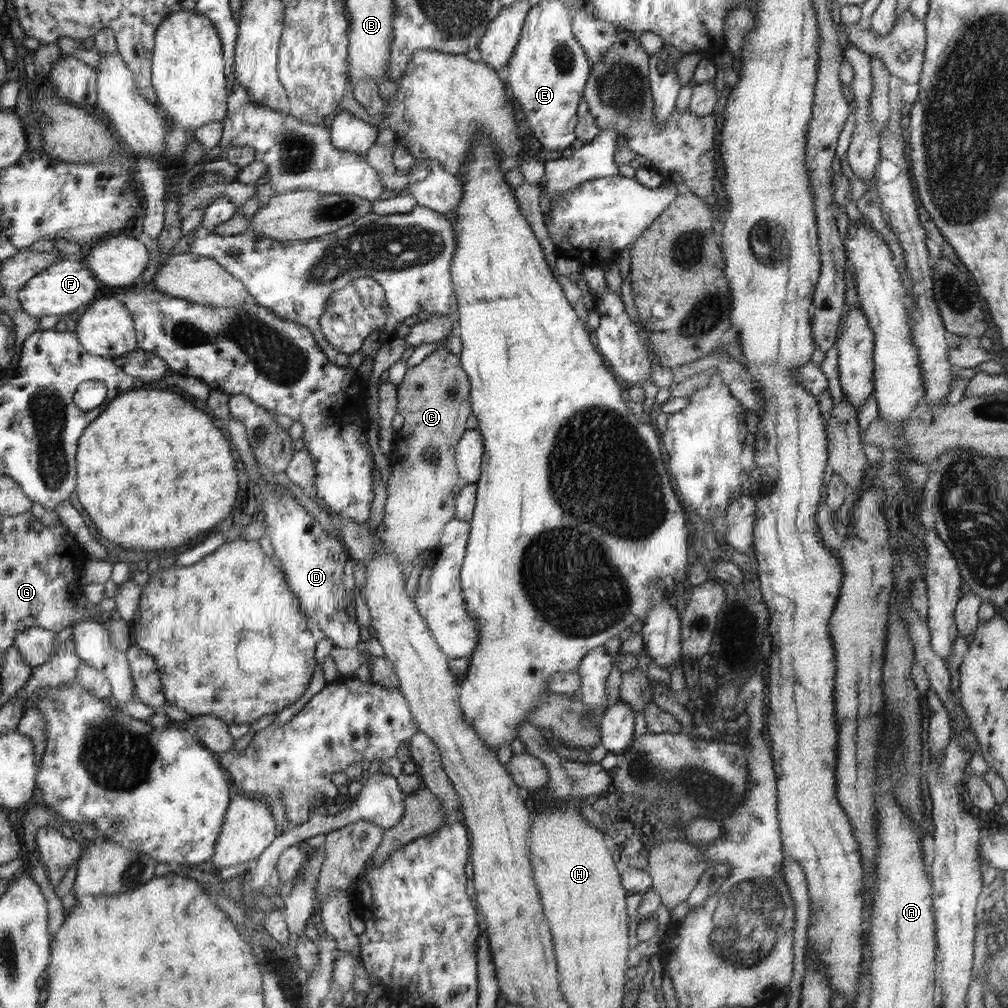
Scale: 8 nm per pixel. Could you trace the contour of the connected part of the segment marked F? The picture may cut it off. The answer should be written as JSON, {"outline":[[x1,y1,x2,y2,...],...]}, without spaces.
{"outline":[[64,257,58,259,54,265,47,266,42,272,33,276,17,294,21,305,29,311,34,318,44,316,66,315,82,304,88,304,98,294,98,279,89,269,82,264,80,258]]}

